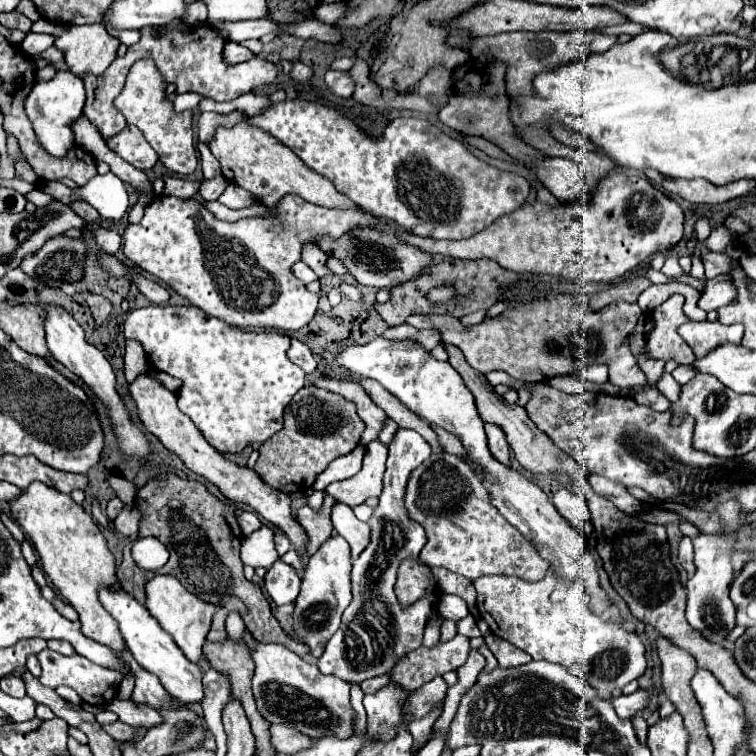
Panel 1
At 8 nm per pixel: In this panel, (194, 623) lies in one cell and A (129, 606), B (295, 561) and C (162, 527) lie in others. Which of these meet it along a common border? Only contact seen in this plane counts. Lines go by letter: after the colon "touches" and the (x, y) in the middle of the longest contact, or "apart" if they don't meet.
A: touches (169, 635)
B: apart
C: touches (197, 597)

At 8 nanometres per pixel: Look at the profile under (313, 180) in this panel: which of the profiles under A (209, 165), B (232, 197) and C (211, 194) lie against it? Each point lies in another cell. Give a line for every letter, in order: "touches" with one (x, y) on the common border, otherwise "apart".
A: touches (215, 159)
B: touches (243, 189)
C: touches (225, 177)

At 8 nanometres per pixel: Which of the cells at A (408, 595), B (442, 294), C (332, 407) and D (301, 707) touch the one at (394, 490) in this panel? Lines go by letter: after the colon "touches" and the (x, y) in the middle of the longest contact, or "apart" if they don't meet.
A: touches (395, 582)
B: apart
C: apart
D: touches (329, 674)

